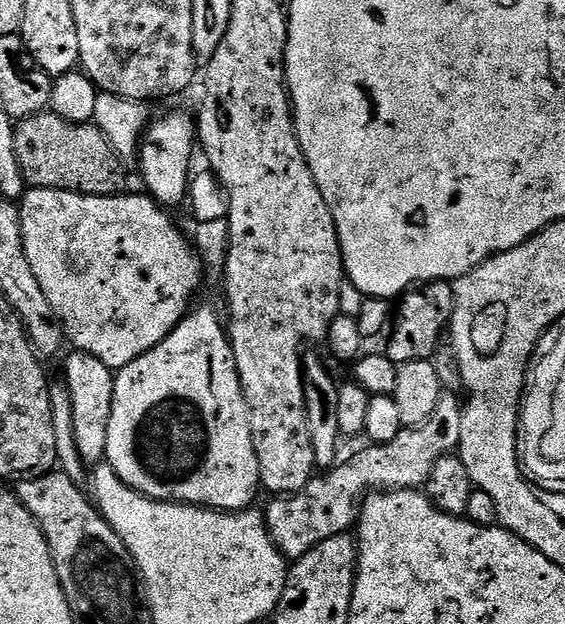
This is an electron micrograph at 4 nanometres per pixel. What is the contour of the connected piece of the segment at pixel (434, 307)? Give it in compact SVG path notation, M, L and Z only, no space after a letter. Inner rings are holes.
M448 281L426 282L420 288L410 289L400 295L397 304L391 329L387 334L389 343L383 347L385 357L390 358L394 364L432 359L437 345L446 337L453 321L452 285Z

